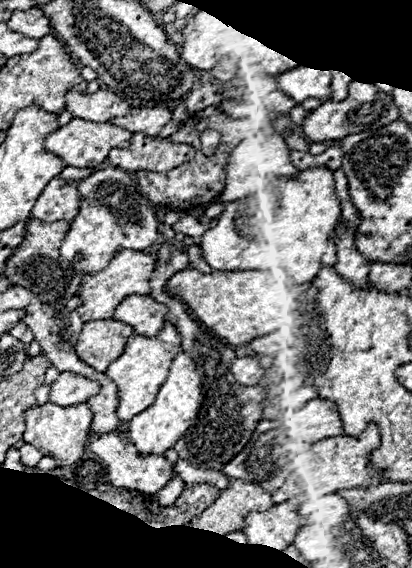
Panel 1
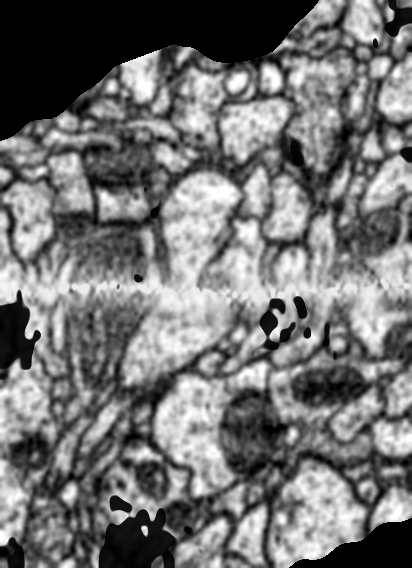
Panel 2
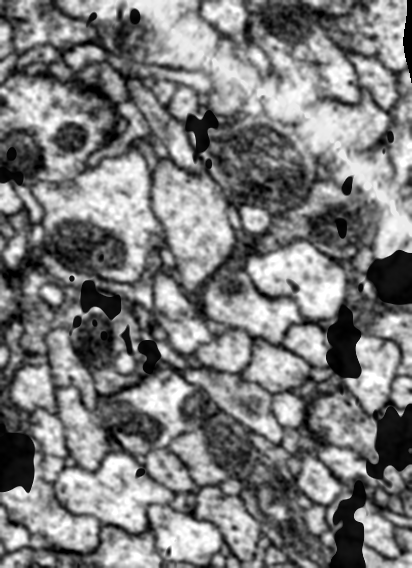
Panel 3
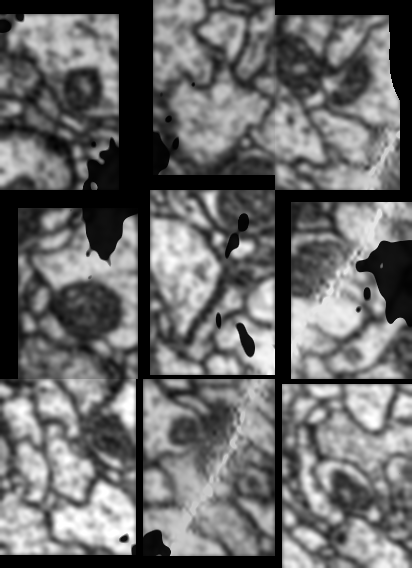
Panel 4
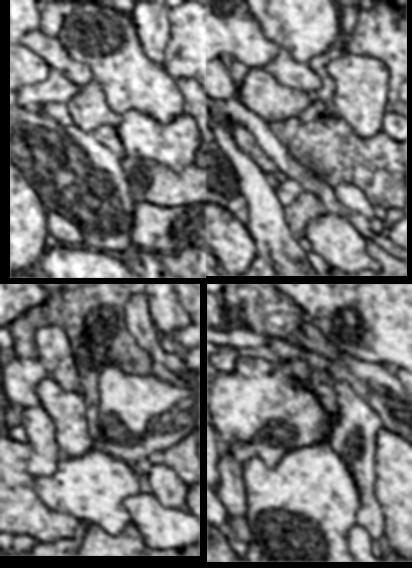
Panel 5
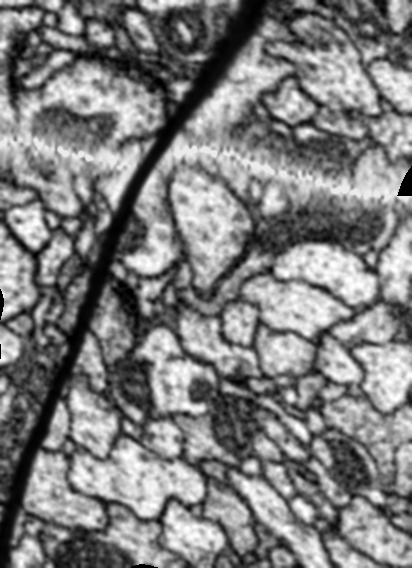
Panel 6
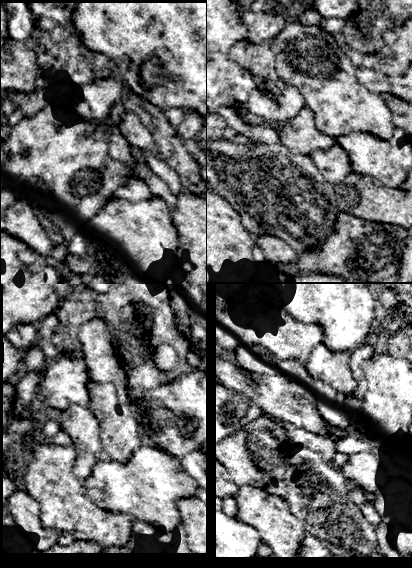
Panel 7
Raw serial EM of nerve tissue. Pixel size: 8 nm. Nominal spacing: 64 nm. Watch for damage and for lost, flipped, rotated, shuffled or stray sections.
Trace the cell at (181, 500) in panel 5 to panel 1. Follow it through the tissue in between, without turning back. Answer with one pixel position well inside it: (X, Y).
(58, 201)

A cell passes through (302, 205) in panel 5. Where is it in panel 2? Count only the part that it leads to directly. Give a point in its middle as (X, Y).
(393, 139)

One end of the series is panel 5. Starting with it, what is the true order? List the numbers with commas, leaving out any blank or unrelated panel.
5, 2, 7, 3, 4, 6, 1

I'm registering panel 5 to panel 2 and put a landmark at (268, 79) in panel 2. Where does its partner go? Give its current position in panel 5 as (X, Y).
(402, 123)

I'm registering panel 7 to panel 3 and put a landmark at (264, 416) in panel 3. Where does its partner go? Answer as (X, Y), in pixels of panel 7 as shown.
(309, 413)

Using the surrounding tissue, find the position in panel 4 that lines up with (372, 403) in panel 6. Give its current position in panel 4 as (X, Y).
(357, 420)

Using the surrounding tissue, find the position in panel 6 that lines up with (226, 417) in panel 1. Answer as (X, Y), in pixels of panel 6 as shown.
(321, 207)

